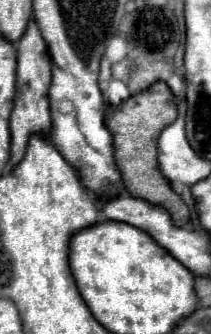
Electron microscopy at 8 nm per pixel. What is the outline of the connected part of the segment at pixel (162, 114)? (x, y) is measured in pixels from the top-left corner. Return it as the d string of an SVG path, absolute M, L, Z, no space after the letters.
M164 82L152 84L148 90L130 96L126 102L116 106L112 118L106 118L106 126L114 138L114 158L116 166L122 174L122 184L126 192L134 198L142 198L150 204L158 204L166 208L172 216L174 226L184 226L188 222L188 206L184 200L170 188L168 180L158 170L158 158L156 158L156 140L160 132L170 126L176 120L176 104L170 88Z

